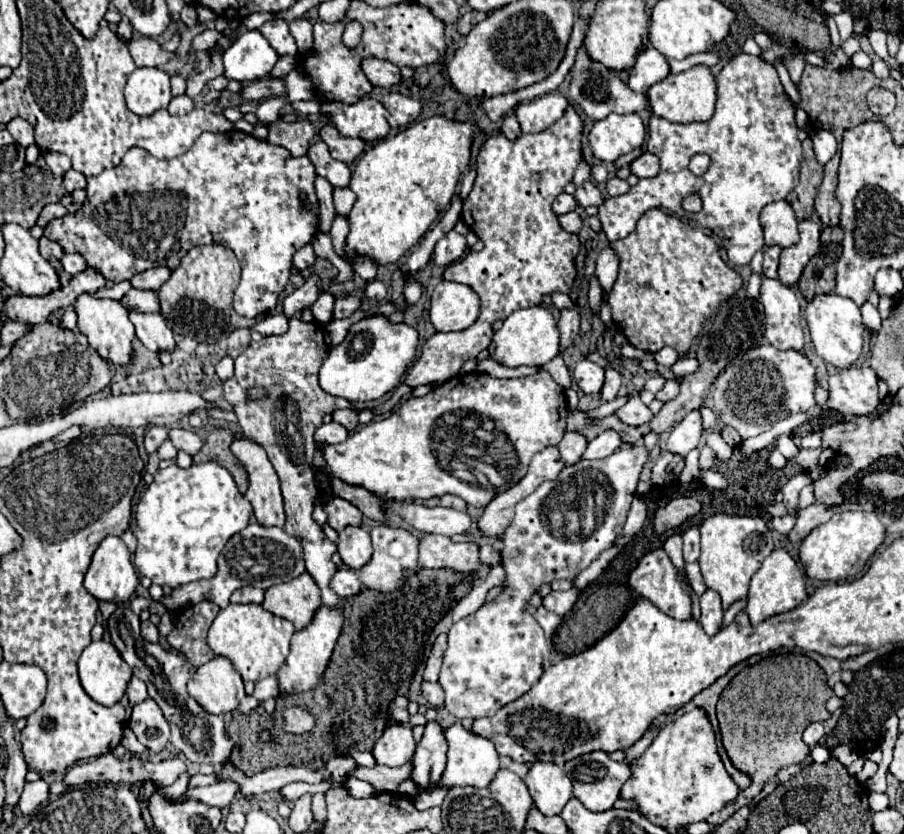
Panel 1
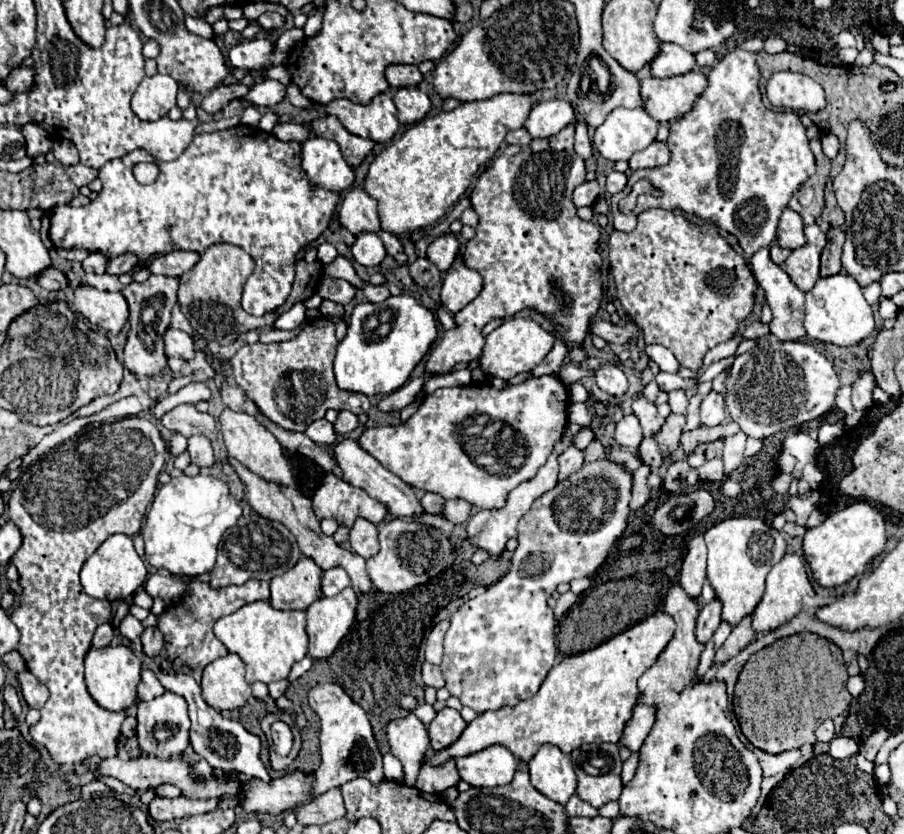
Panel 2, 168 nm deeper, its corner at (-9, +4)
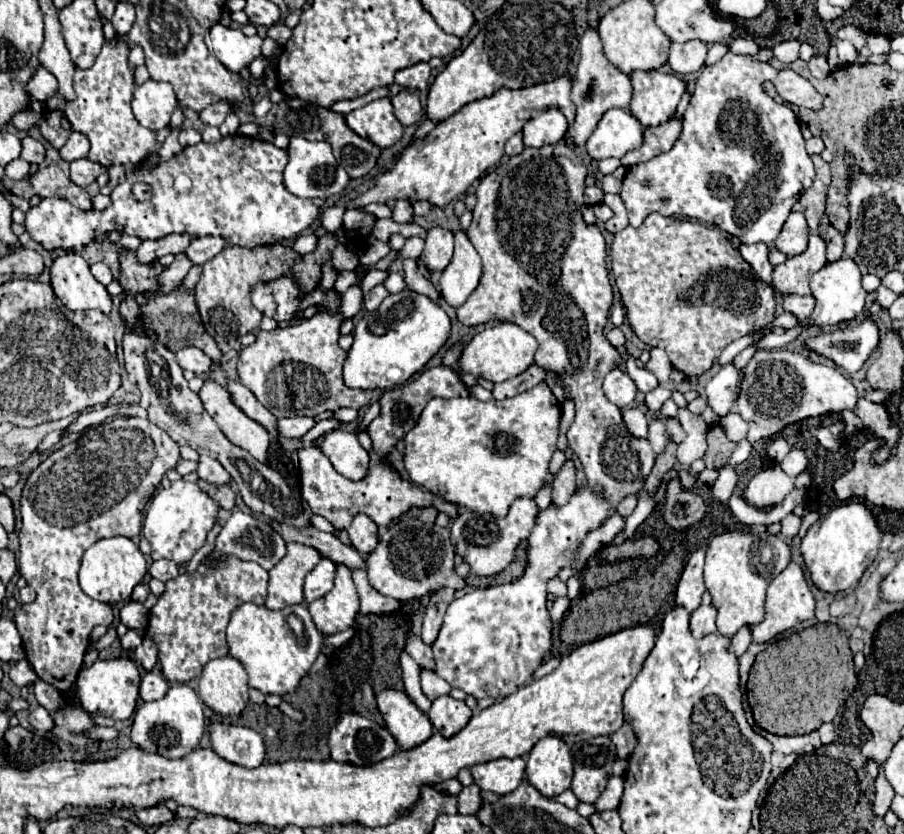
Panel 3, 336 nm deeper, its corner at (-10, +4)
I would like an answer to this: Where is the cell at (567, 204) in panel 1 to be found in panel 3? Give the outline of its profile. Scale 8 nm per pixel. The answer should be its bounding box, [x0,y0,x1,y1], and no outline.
[584,186,604,206]

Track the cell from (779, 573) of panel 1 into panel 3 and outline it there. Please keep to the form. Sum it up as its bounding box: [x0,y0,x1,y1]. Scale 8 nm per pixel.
[752,562,814,644]

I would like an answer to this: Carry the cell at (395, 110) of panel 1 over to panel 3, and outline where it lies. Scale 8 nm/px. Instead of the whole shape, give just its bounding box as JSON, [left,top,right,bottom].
[390,90,422,126]

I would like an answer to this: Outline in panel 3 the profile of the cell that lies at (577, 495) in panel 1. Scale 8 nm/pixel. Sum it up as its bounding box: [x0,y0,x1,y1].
[432,488,608,698]

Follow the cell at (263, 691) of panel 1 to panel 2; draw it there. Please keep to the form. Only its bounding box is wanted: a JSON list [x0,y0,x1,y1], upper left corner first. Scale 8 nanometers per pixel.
[287,658,313,682]

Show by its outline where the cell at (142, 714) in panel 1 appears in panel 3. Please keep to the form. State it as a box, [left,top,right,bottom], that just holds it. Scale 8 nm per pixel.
[130,684,206,758]

